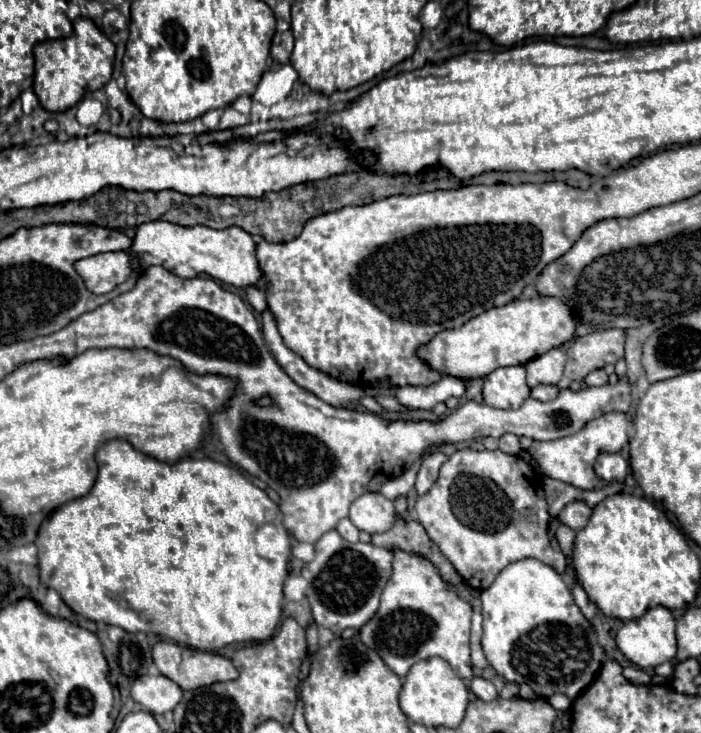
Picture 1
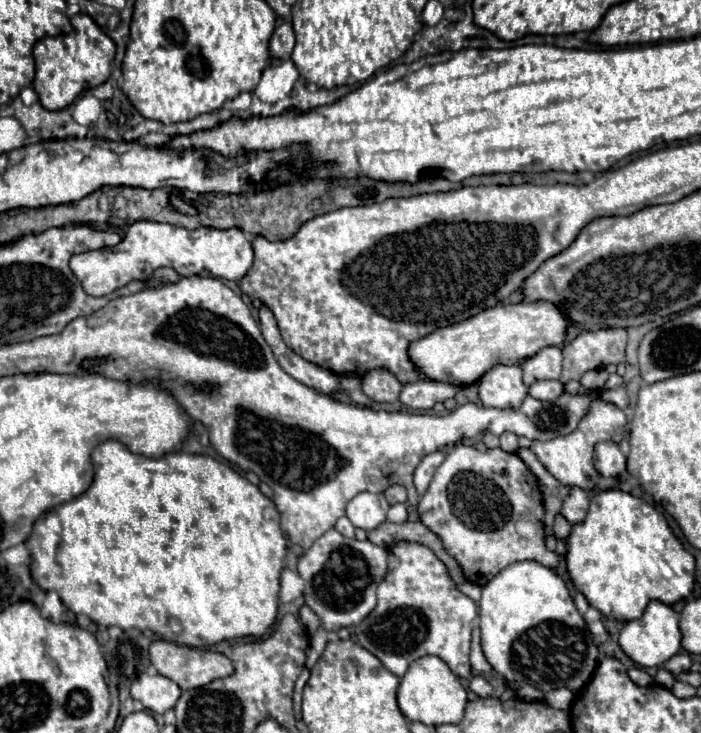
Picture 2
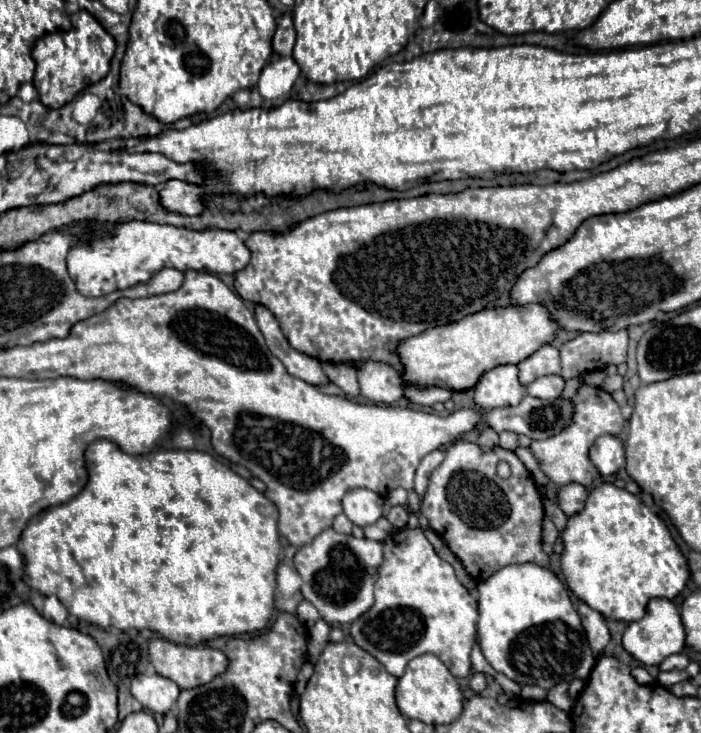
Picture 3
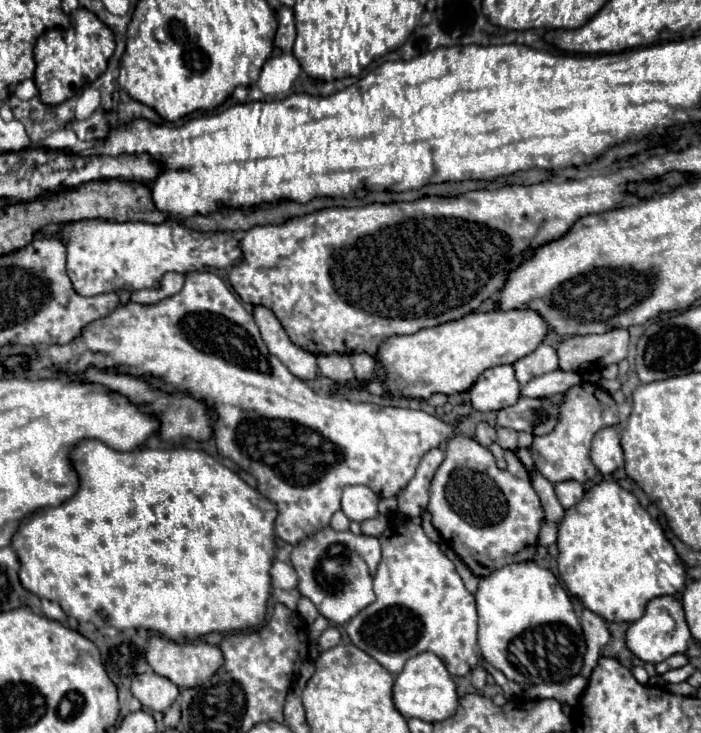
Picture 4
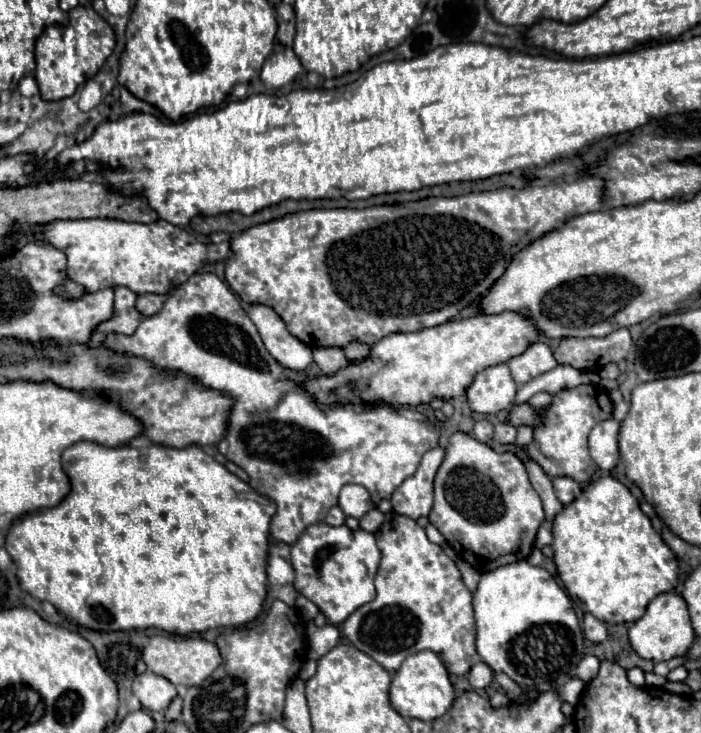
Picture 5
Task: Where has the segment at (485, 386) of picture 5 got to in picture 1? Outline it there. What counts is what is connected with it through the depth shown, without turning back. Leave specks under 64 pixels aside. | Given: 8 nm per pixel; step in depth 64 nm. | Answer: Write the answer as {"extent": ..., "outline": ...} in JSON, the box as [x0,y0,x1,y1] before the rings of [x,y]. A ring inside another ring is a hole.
{"extent":[484,366,530,408],"outline":[[[506,366],[484,378],[484,404],[494,408],[520,408],[530,396],[524,366]]]}

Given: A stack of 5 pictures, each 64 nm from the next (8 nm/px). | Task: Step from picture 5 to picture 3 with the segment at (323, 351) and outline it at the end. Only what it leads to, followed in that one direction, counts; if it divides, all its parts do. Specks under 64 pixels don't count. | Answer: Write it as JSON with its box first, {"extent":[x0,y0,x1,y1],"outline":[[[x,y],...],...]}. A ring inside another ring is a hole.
{"extent":[322,362,360,396],"outline":[[[324,362],[322,364],[324,372],[328,374],[328,378],[340,386],[348,396],[358,396],[360,394],[360,388],[358,388],[358,378],[356,378],[356,368],[348,366],[348,364],[330,364],[330,362]]]}

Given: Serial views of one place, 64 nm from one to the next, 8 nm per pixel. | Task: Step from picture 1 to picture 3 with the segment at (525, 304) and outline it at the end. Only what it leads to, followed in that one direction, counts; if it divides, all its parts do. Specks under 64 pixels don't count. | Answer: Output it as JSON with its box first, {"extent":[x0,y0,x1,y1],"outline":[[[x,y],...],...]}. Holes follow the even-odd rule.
{"extent":[398,304,558,390],"outline":[[[542,304],[486,308],[466,316],[460,322],[444,324],[402,340],[398,354],[406,372],[402,374],[404,384],[416,386],[442,386],[450,390],[474,388],[478,378],[500,364],[518,364],[528,358],[540,346],[550,344],[556,338],[558,324]]]}

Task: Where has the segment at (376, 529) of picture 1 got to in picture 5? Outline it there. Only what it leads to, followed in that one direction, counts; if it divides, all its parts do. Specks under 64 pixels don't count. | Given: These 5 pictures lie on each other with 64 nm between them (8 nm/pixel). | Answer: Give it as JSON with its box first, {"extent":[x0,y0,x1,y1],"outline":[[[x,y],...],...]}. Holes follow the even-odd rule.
{"extent":[340,484,374,518],"outline":[[[346,484],[340,492],[340,508],[346,516],[362,518],[366,512],[374,508],[372,496],[364,486],[358,484]]]}

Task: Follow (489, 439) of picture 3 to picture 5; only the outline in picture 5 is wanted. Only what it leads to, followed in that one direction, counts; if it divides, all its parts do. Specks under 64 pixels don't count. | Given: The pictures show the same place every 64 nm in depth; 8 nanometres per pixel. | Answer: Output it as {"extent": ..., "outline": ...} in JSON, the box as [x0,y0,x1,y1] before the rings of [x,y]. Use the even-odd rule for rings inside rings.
{"extent":[474,420,494,444],"outline":[[[488,420],[476,422],[476,426],[474,426],[474,438],[476,438],[476,440],[480,440],[480,442],[484,442],[484,444],[490,444],[492,434],[494,434],[494,426],[492,426]]]}

